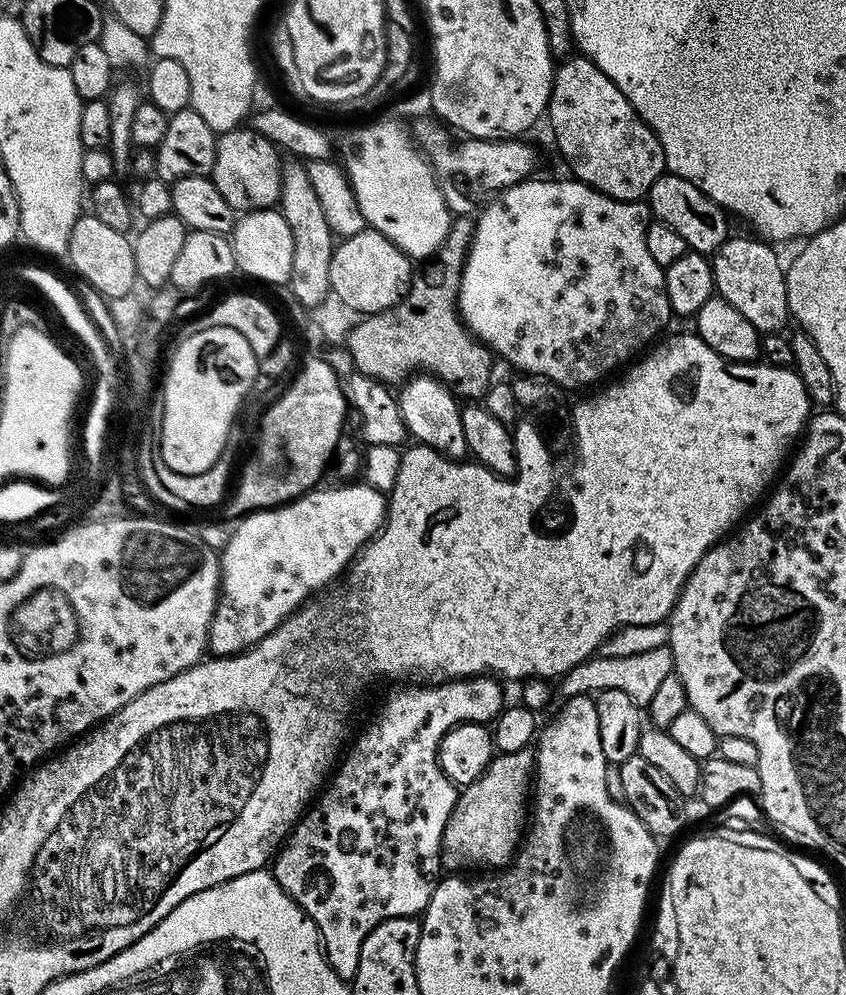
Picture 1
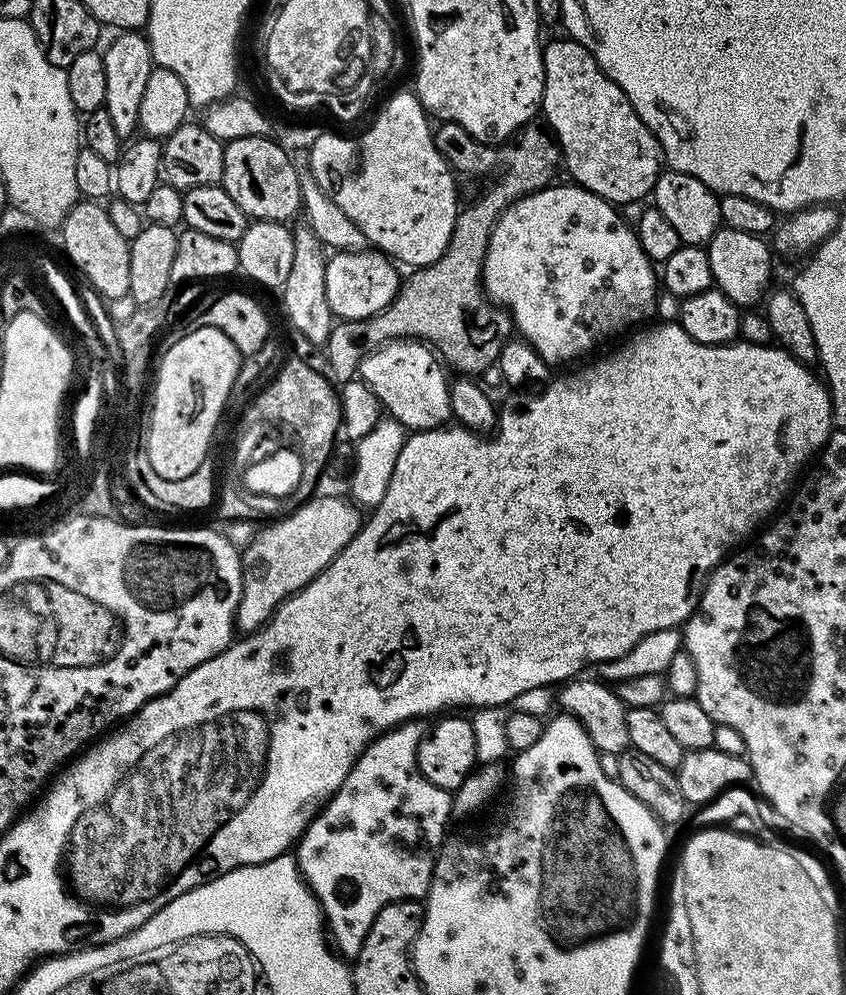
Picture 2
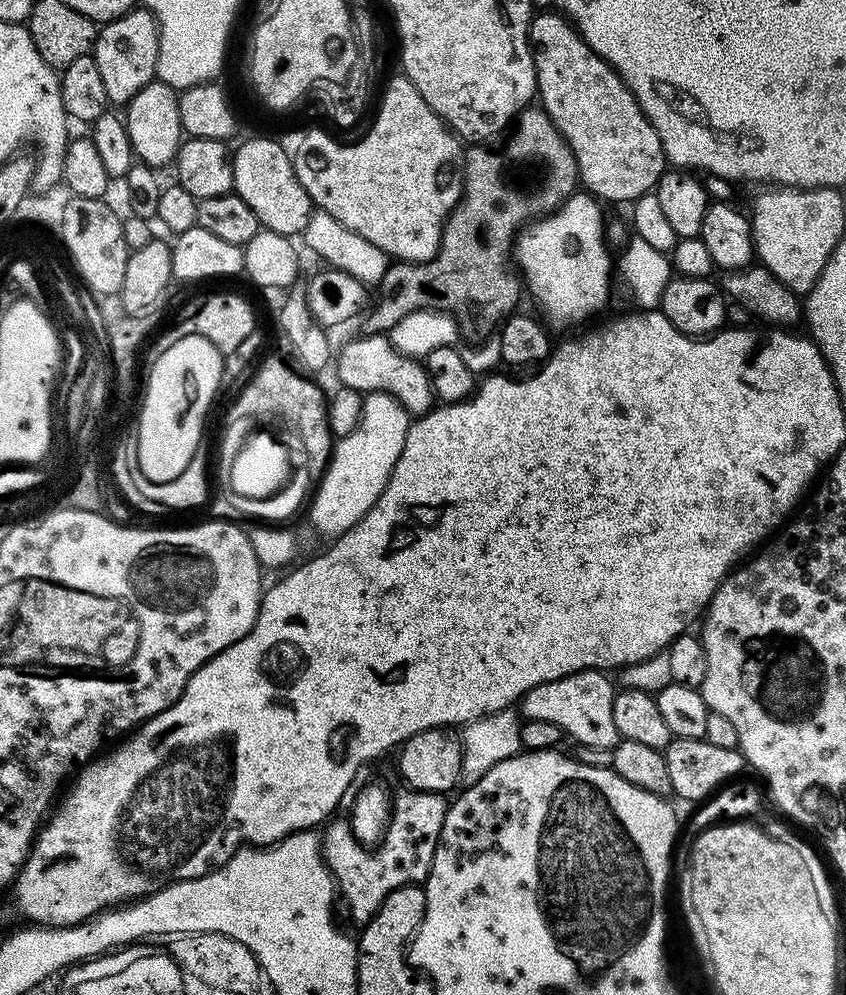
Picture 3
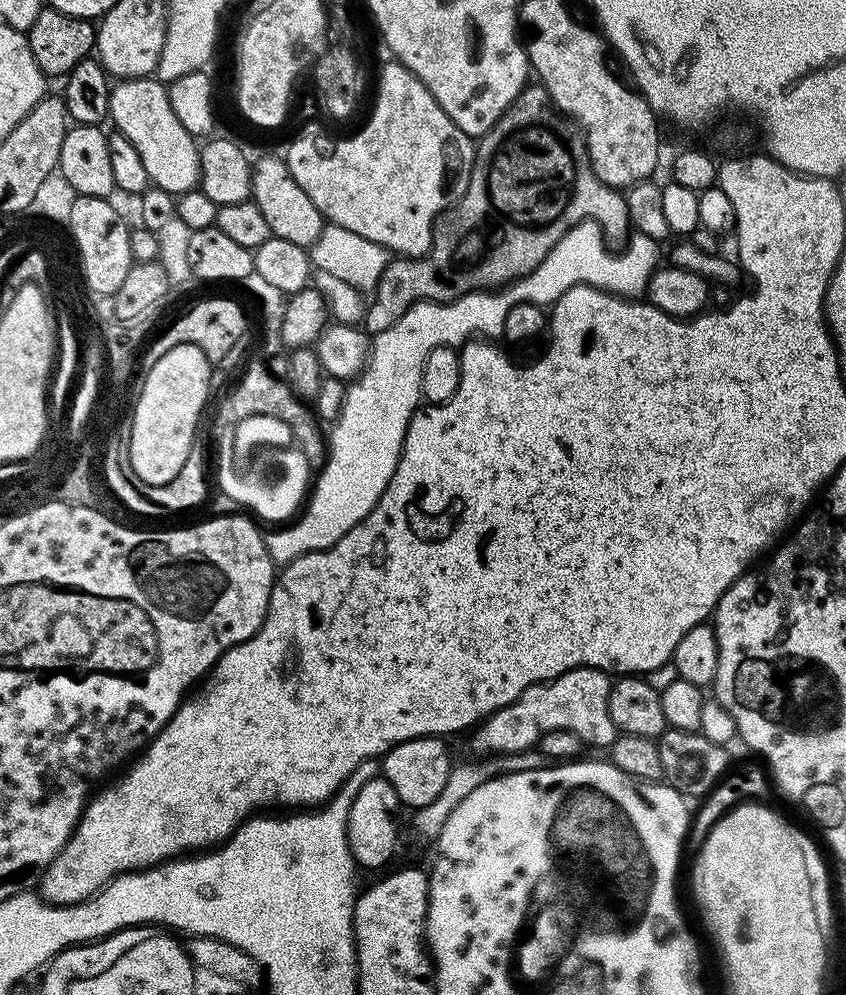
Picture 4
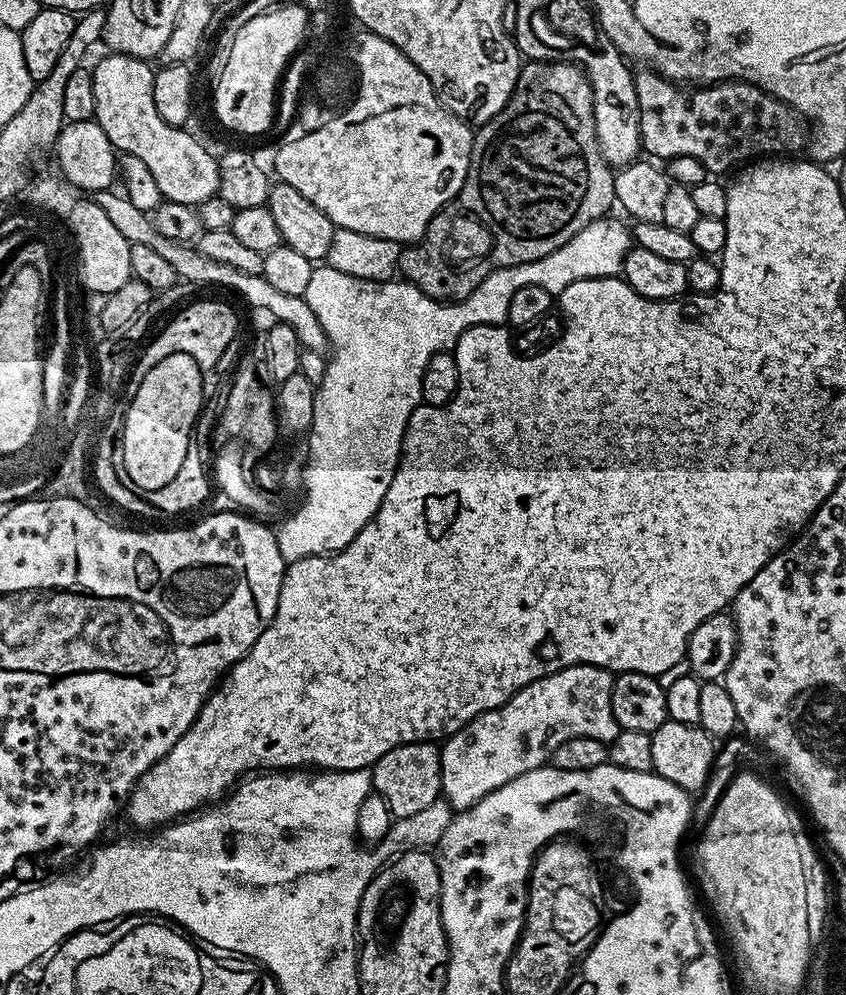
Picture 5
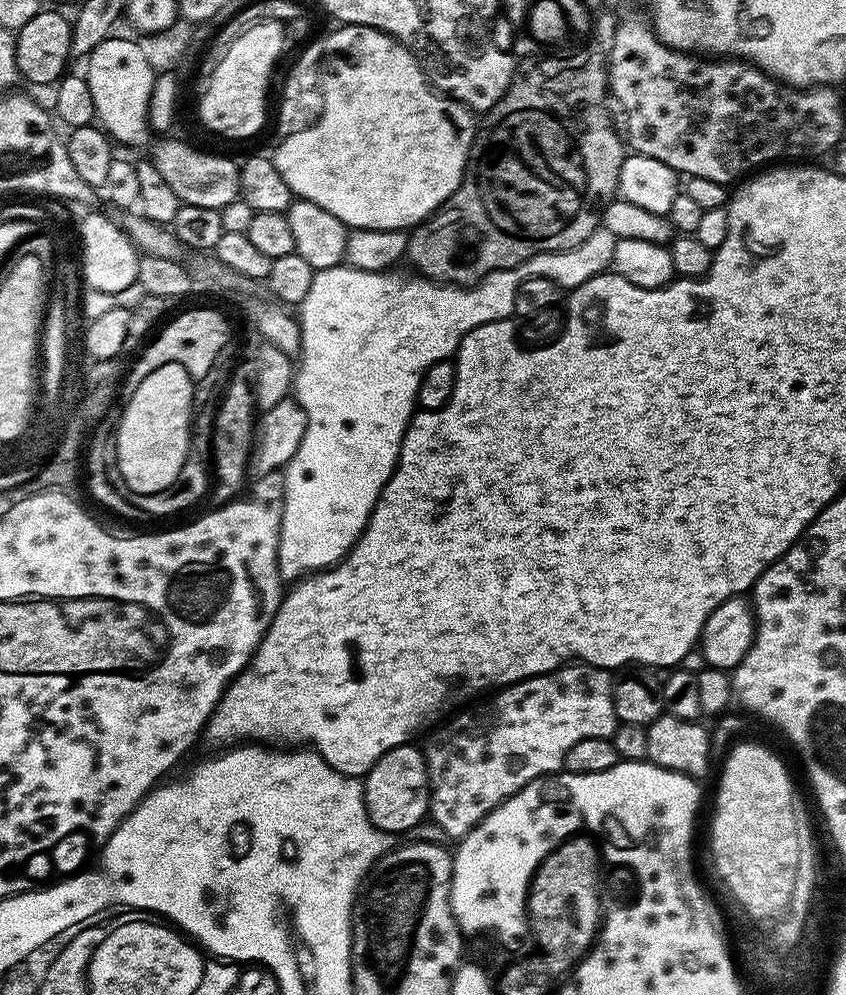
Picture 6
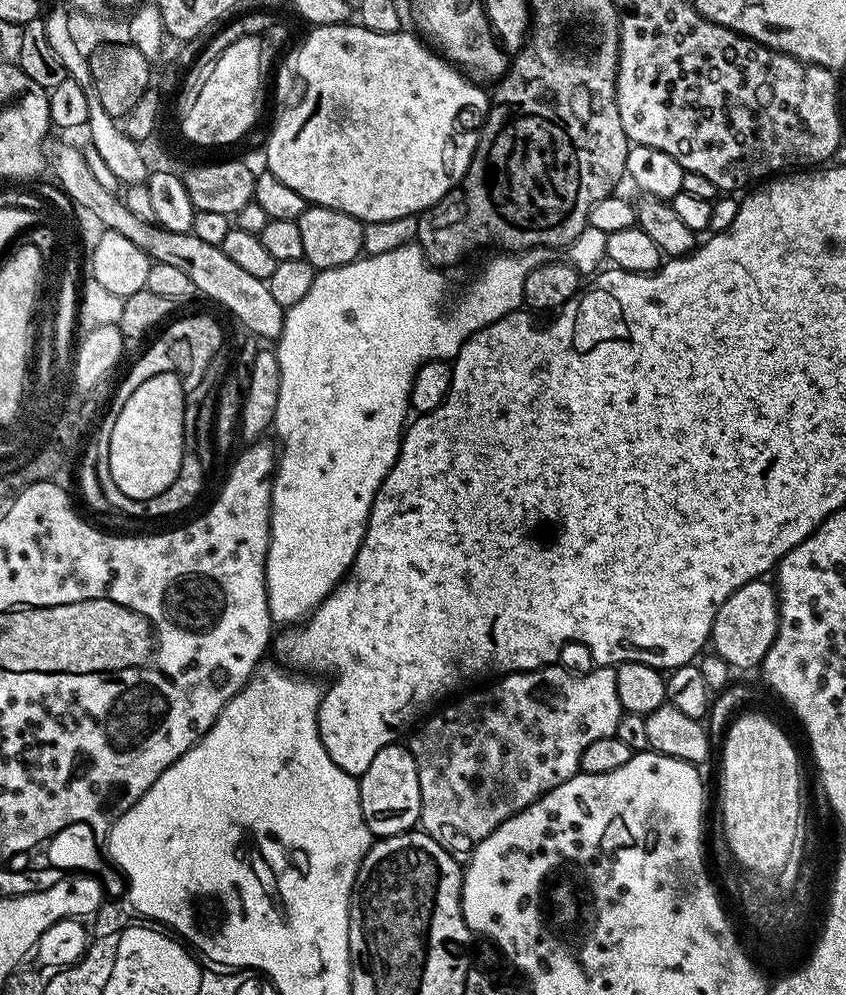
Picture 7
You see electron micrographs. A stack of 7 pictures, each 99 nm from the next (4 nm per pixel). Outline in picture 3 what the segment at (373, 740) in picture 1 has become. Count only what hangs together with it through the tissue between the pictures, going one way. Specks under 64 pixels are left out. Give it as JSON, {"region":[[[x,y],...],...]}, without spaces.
{"region":[[[403,791],[391,797],[391,820],[384,839],[375,847],[360,844],[351,832],[349,821],[344,818],[333,819],[322,832],[324,865],[338,885],[339,895],[340,892],[344,895],[349,914],[360,926],[368,923],[380,903],[394,890],[407,884],[423,885],[434,862],[434,850],[442,834],[442,822],[448,813],[449,801],[438,792]]]}

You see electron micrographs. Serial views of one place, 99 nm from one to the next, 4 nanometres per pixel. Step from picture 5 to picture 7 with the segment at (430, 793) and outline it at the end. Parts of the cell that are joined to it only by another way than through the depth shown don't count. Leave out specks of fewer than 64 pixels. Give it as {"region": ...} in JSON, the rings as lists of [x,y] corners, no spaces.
{"region":[[[397,742],[382,746],[370,766],[358,777],[360,781],[360,805],[364,827],[373,837],[397,836],[413,831],[420,822],[420,783],[418,766],[412,756],[411,747]]]}

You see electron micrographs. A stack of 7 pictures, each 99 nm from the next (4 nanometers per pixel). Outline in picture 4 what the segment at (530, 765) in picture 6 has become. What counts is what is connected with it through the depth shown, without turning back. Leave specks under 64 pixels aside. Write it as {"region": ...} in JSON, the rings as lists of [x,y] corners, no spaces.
{"region":[[[575,668],[558,678],[546,680],[543,684],[530,686],[513,704],[508,704],[483,721],[471,733],[473,734],[472,740],[484,752],[517,756],[520,752],[533,751],[539,745],[540,739],[550,730],[570,730],[582,737],[585,745],[608,748],[616,741],[618,735],[614,722],[610,718],[610,706],[608,705],[608,695],[611,689],[609,673],[602,672],[598,668]]]}

